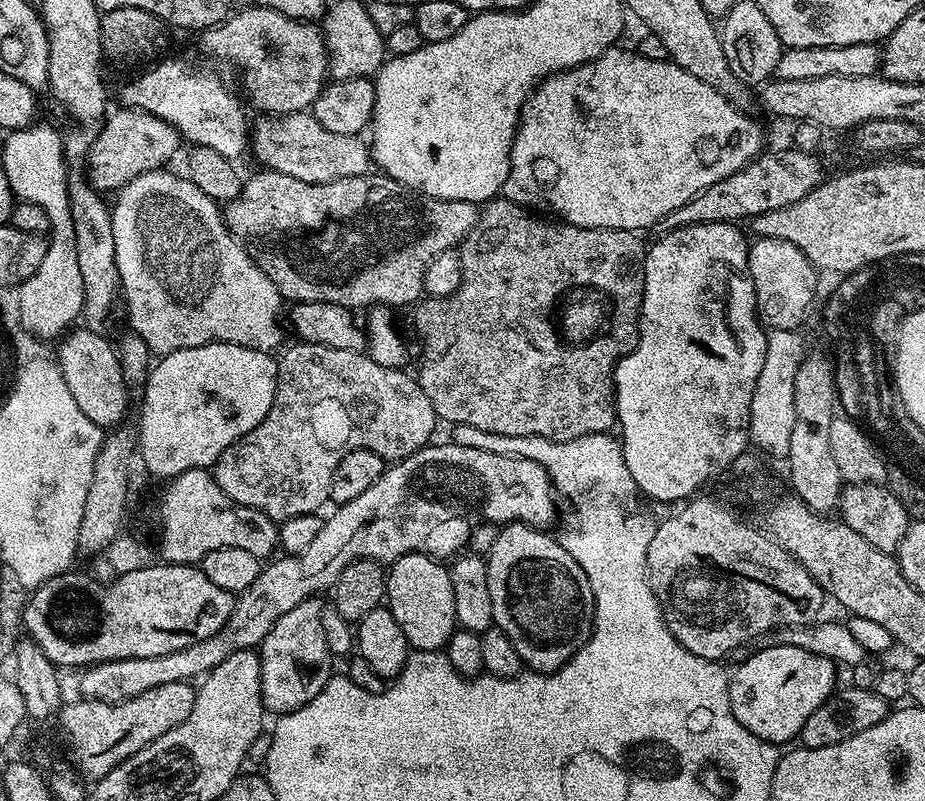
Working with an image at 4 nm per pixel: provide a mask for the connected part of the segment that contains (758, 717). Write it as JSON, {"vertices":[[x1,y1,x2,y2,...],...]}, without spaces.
{"vertices":[[764,646,761,652,746,657,736,669,731,669,728,682,730,710,734,710,734,718,742,722,742,726,746,726,750,734,771,744,784,746,787,740,795,741,799,737,802,726,806,726,810,714,814,714,814,710,818,710,818,706,822,706,822,702,826,702,832,695,837,687,835,667,837,668,837,665,829,657,807,652,798,646]]}

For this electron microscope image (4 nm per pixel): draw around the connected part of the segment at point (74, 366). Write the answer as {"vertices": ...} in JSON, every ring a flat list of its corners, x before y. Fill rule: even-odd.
{"vertices":[[87,326,73,327,59,341,58,363,61,374,66,378,66,386,70,386,70,394,74,394,74,402,78,402,82,414,102,430,112,430,128,412,130,385,124,380,117,349,106,337]]}

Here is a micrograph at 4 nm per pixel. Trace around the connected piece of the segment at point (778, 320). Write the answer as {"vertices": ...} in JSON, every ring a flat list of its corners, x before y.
{"vertices":[[760,238,748,250,748,277,754,282,756,314,761,325,771,330,796,330,808,316,808,307,816,296,817,269,798,247,778,238]]}

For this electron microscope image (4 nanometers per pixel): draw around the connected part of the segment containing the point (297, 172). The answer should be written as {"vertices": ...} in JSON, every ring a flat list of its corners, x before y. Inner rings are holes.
{"vertices":[[311,111,295,112,289,116,278,116,275,118,260,118,264,120,255,121,250,132,250,148,255,152,261,165,273,172,290,174,290,178,298,178,298,182,314,182,315,184,325,184,334,182,342,178,354,178,363,176,370,168,370,148,367,143,363,144,360,136,347,136,346,134,333,134,314,118]]}

